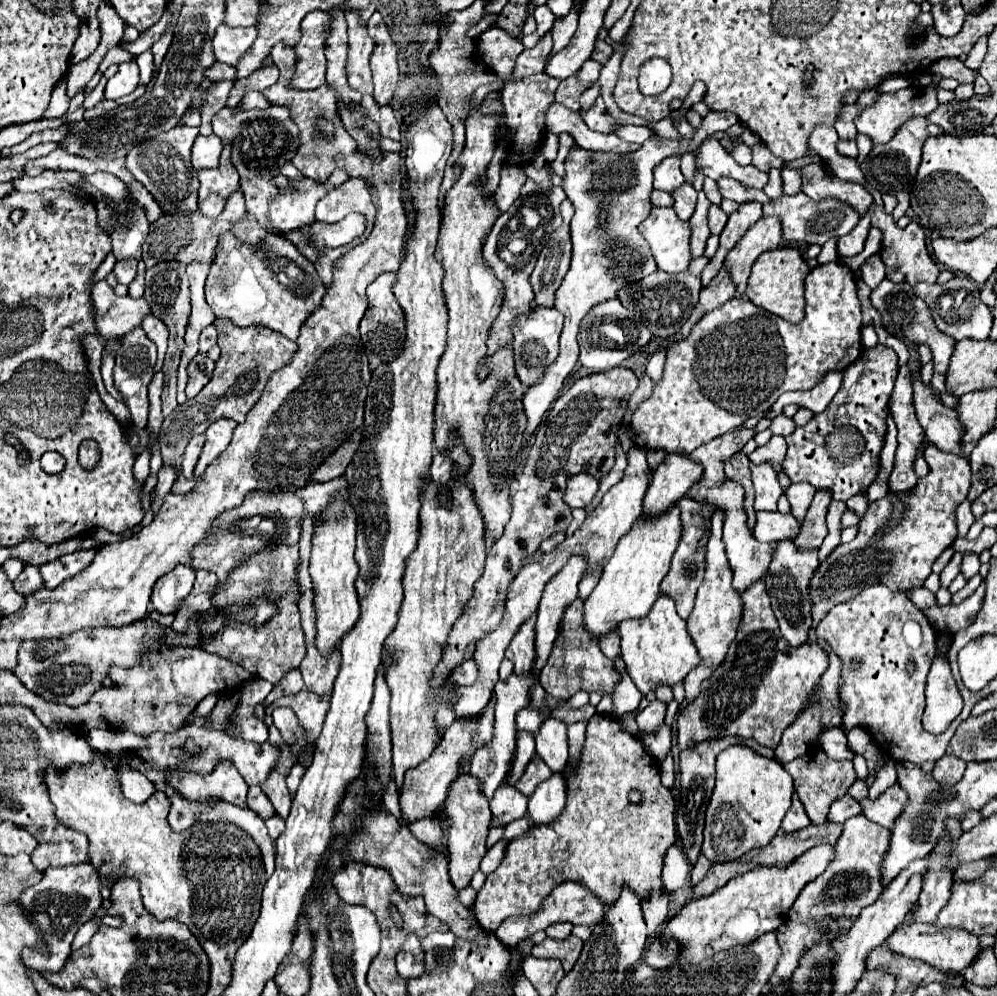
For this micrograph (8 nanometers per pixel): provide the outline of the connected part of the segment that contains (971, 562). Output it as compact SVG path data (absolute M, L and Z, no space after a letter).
M964 553L962 555L962 573L964 573L966 579L976 575L978 567L980 567L980 559L978 559L976 553Z

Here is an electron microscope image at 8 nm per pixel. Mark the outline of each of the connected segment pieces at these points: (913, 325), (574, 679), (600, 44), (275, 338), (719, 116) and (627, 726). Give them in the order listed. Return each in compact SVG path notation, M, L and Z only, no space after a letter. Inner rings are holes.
M884 279L870 295L870 301L872 301L872 307L880 313L882 317L882 325L884 329L898 337L898 339L906 339L908 343L914 343L914 345L928 345L930 351L932 351L932 365L934 365L934 377L932 377L932 389L936 389L940 393L940 399L946 407L954 407L954 403L958 403L958 399L946 395L946 389L944 389L944 375L946 375L946 367L948 367L948 361L950 361L950 355L952 355L952 349L954 349L954 339L950 339L948 335L942 335L942 331L936 329L934 325L934 319L930 315L930 309L926 307L926 303L914 295L914 289L910 283L894 283L890 279Z
M602 569L592 571L588 577L584 577L580 581L580 585L578 585L578 589L580 589L578 599L566 609L566 615L564 615L562 643L554 643L554 649L550 653L548 663L546 663L546 667L542 667L540 685L546 689L548 695L552 695L556 699L572 697L578 691L612 695L614 693L614 687L622 681L622 675L614 667L614 661L610 661L606 655L602 655L598 643L594 643L594 639L590 639L590 635L586 635L586 629L582 627L582 603L590 595L590 591L594 589L594 585L598 583L600 571Z
M598 39L596 41L596 49L594 49L594 53L592 53L592 59L594 59L594 61L600 61L600 63L604 66L612 53L613 49L611 44L607 41Z
M228 319L218 321L218 347L222 349L220 359L216 361L214 375L210 383L198 393L192 401L186 401L184 405L178 405L170 417L164 419L160 427L160 455L164 465L172 463L176 469L176 475L180 477L180 463L184 449L192 435L204 433L208 425L212 425L220 417L230 417L236 423L244 423L246 413L258 403L262 397L262 391L274 371L280 367L286 367L294 353L298 351L298 345L286 339L284 335L278 335L272 329L264 327L238 327Z
M710 111L702 119L702 127L696 129L696 135L692 139L680 139L680 141L668 139L668 143L658 139L648 139L646 143L642 143L638 151L620 155L620 163L608 163L612 155L606 151L586 151L586 149L580 149L578 145L572 145L570 155L566 157L566 163L564 163L566 173L562 177L562 189L566 191L570 203L576 209L572 217L572 263L554 299L554 307L564 315L564 329L560 335L560 355L546 369L544 379L538 385L530 387L528 393L524 395L524 411L528 417L526 439L542 423L544 413L550 409L566 375L572 371L578 359L576 335L578 335L578 325L582 317L596 303L616 297L618 287L624 287L634 279L642 279L650 275L654 269L658 269L654 263L654 257L650 255L650 249L646 247L646 241L638 231L638 225L650 215L650 209L652 209L652 203L650 203L652 169L662 159L674 153L694 151L708 135L716 131L728 131L736 123L738 123L738 115L734 113Z
M641 702L639 708L636 711L630 712L628 714L625 713L621 717L617 718L624 731L634 736L638 733L638 726L636 724L635 718L639 711L646 707L647 704L647 702Z

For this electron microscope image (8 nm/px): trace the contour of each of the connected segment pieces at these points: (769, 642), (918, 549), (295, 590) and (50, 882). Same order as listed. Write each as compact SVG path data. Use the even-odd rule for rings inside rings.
M754 581L744 593L744 615L734 643L728 649L724 663L702 683L700 695L686 705L678 717L678 747L686 749L702 739L726 735L752 737L760 745L776 747L782 731L794 721L796 713L806 703L808 693L818 683L818 675L826 669L828 657L816 645L792 647L778 631L778 621L770 609L764 581Z
M930 445L924 451L924 459L928 463L928 473L926 477L918 477L918 483L914 485L914 489L906 491L906 493L892 493L888 491L882 499L874 501L868 505L864 517L860 519L860 529L856 539L852 539L850 543L838 545L828 557L826 561L822 561L818 565L818 569L814 571L812 579L810 579L810 599L812 599L812 619L820 621L834 605L852 599L856 593L860 593L864 587L870 585L886 585L890 591L908 591L914 587L920 587L924 583L924 579L932 573L932 563L936 561L936 557L952 545L952 541L956 539L956 523L954 523L954 507L958 503L962 503L968 495L970 489L970 463L966 457L959 457L955 454L938 451L934 445ZM894 503L902 503L906 505L904 515L900 519L900 523L892 523L892 513L894 513Z
M280 545L270 551L260 551L258 555L254 555L254 559L250 559L250 563L242 563L238 571L232 571L230 583L226 583L226 587L222 587L220 583L214 593L214 597L224 597L224 601L214 599L214 605L218 603L252 605L254 599L266 595L266 599L270 599L278 611L270 621L256 627L248 623L230 623L210 637L200 637L200 647L208 653L216 653L220 657L230 659L232 663L250 671L254 677L266 679L272 685L278 683L278 679L282 679L284 671L288 671L290 667L298 667L306 655L306 641L298 613L298 597L300 597L300 585L296 579L298 565L300 565L298 545L292 547Z
M78 863L68 867L48 867L44 871L44 879L36 883L34 887L28 887L20 903L34 915L38 927L42 927L42 933L46 935L46 943L50 943L50 957L34 955L34 951L26 951L26 967L38 973L46 973L46 971L58 973L70 955L70 943L78 927L90 921L96 915L96 911L102 907L98 873L94 871L90 863Z

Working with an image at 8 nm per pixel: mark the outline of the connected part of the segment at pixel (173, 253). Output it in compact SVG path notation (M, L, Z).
M236 191L230 195L222 215L218 219L206 219L202 213L174 213L174 215L162 215L158 221L150 225L150 233L144 241L144 263L146 267L152 267L160 261L180 261L180 263L190 263L190 261L202 261L202 263L212 263L216 255L216 245L220 241L220 235L230 231L240 219L246 215L244 207L244 195L242 191Z

